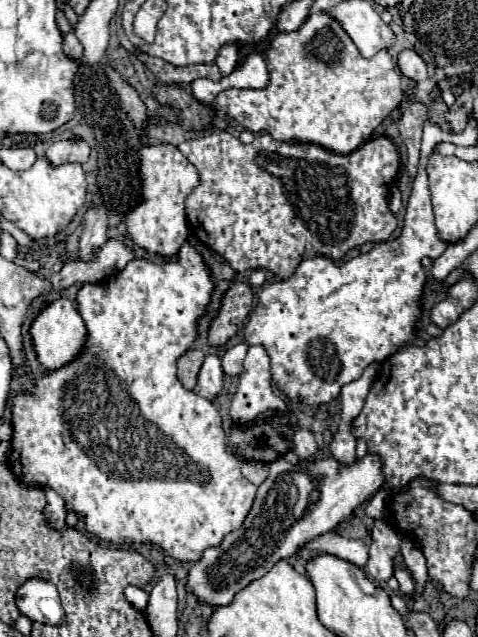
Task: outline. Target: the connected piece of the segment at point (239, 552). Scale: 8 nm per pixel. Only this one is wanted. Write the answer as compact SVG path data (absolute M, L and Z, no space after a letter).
M366 455L352 467L344 467L332 457L300 461L298 467L286 459L270 463L268 477L258 487L256 501L242 529L232 531L218 547L204 551L188 573L188 589L202 605L230 605L238 591L264 577L274 563L296 555L312 539L336 529L342 519L380 489L382 481L380 459L374 455Z

